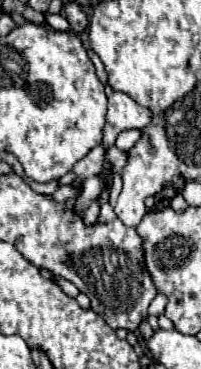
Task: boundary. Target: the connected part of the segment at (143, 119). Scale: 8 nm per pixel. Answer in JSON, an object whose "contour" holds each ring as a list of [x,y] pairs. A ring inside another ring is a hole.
{"contour":[[[113,91],[109,97],[109,109],[107,109],[107,121],[103,129],[103,145],[109,149],[115,143],[117,133],[125,129],[143,129],[149,125],[151,113],[149,109],[137,105],[127,93]]]}

